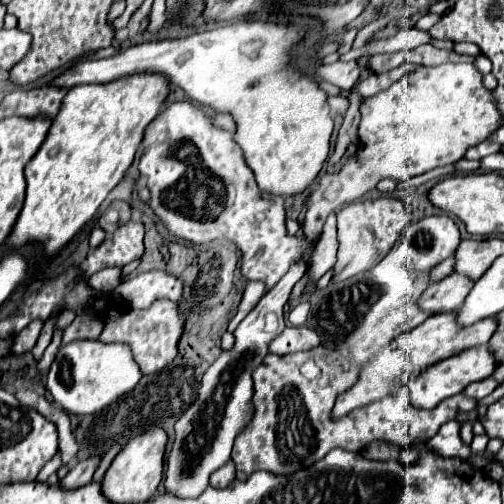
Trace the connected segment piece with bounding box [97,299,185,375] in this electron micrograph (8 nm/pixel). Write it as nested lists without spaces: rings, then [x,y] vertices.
[[[157,299],[149,309],[131,309],[123,307],[121,315],[105,321],[105,327],[97,341],[101,343],[129,343],[133,349],[133,357],[141,367],[143,375],[159,373],[177,357],[177,345],[183,335],[185,315],[179,313],[177,303],[169,299]]]

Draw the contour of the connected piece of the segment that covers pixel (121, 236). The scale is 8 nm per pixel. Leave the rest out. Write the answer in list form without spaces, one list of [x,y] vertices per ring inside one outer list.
[[[127,221],[121,225],[111,237],[107,237],[99,247],[89,251],[85,261],[79,265],[83,275],[91,277],[99,269],[105,267],[123,267],[135,259],[139,259],[145,251],[143,247],[143,223]]]

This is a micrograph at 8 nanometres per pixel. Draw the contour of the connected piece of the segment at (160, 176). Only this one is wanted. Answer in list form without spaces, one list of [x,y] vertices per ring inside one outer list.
[[[179,101],[169,105],[145,129],[143,147],[145,153],[141,157],[139,171],[147,177],[147,187],[151,189],[149,205],[171,235],[187,239],[191,243],[207,243],[215,239],[235,241],[243,253],[241,273],[249,281],[263,281],[267,289],[271,289],[285,275],[289,263],[301,255],[301,249],[305,249],[307,243],[303,241],[303,237],[289,237],[285,233],[283,199],[257,189],[253,171],[247,167],[239,145],[233,141],[233,133],[213,127],[211,117],[205,109],[201,109],[201,105],[193,101]]]

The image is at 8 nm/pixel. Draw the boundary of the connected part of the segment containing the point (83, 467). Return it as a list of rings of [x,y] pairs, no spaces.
[[[89,457],[85,461],[79,461],[69,473],[67,477],[61,481],[61,485],[65,489],[77,489],[77,487],[83,487],[87,485],[91,479],[93,479],[93,473],[99,465],[99,457]]]

